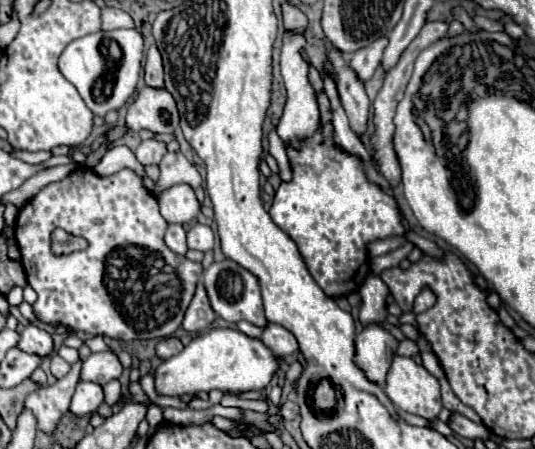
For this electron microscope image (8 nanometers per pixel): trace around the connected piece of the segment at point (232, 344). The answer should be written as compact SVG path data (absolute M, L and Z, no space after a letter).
M210 329L194 337L178 355L160 363L154 373L156 391L160 395L184 395L220 389L224 393L266 389L266 385L276 377L280 369L280 357L262 343L262 339L252 339L238 329Z

